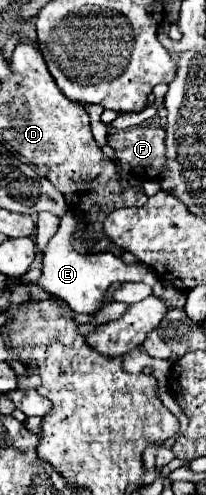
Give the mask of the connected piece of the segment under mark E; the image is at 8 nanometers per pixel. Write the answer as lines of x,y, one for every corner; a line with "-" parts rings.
67,211
61,217
59,231
49,239
45,251
43,251
43,273
37,281
39,286
51,295
67,301
67,305
75,313
95,313
105,299
105,291
111,283
123,281
123,283
157,283
159,277
153,273
151,267
145,263
133,263
125,265
119,257
113,253
99,253
99,255
85,255
73,249
73,235
79,231
79,223
71,211

